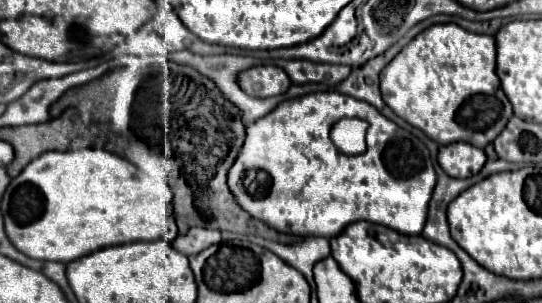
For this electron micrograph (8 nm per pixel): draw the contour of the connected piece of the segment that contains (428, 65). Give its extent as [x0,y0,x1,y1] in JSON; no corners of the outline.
[379,24,513,148]

